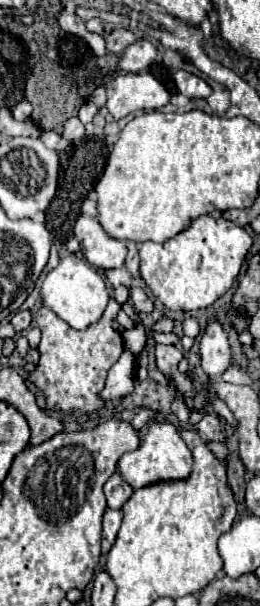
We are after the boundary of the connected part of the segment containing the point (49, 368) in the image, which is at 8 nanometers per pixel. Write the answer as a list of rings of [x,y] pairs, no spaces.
[[[110,297],[100,321],[94,325],[76,331],[66,321],[62,321],[48,307],[40,307],[36,311],[36,325],[42,331],[42,341],[38,345],[40,361],[36,369],[30,373],[30,381],[44,393],[46,405],[52,411],[66,411],[72,415],[100,411],[104,407],[104,399],[100,391],[104,389],[108,369],[118,361],[124,351],[124,339],[120,331],[112,329],[112,319],[120,311],[120,303]]]

